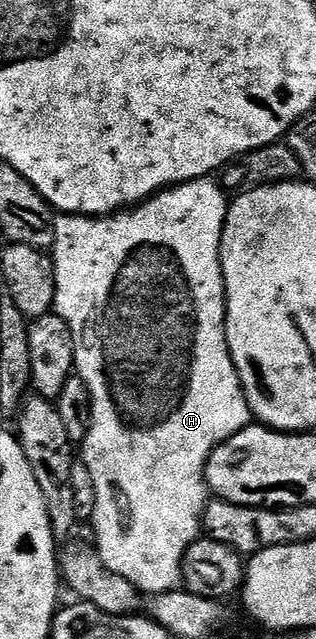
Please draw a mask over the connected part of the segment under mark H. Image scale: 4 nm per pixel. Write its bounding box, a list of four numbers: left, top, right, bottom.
[50,177,253,595]

